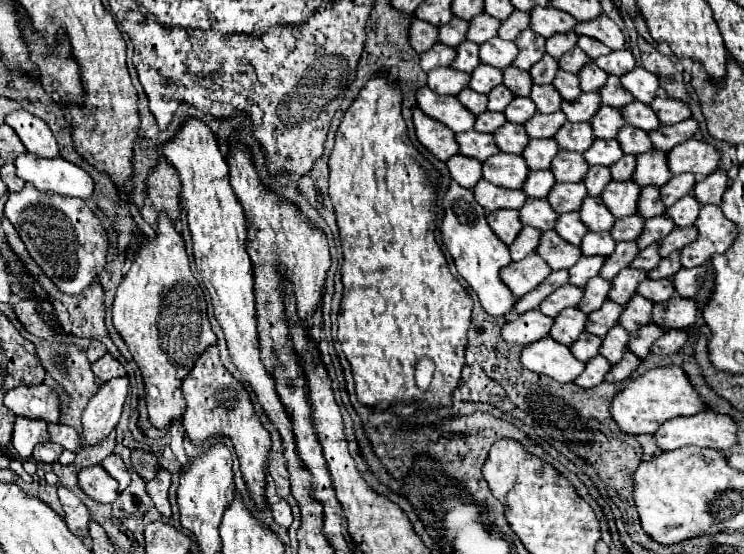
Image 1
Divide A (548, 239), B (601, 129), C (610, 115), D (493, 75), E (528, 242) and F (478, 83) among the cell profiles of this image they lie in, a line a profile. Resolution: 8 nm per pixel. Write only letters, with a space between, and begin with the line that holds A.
A
B C
D F
E

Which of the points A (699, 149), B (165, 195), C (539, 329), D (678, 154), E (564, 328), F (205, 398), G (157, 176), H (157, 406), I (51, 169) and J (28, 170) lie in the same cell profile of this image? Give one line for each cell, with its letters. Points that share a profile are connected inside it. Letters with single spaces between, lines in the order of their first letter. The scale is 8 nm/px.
A D
B G
C
E
F
H
I J

